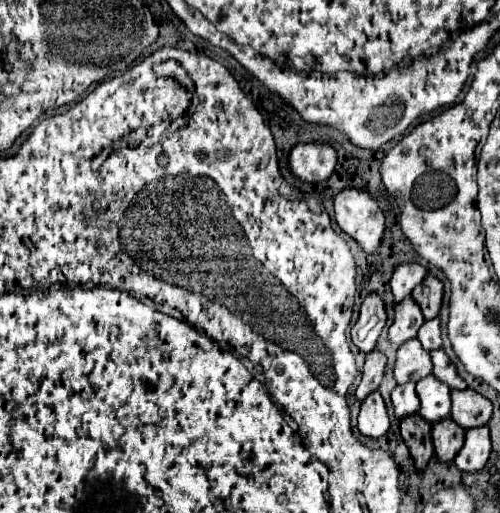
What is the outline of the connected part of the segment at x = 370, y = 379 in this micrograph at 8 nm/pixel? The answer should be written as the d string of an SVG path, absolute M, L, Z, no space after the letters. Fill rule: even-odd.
M372 350L366 356L366 364L364 364L364 370L362 370L362 380L356 388L358 402L362 402L366 398L366 394L372 394L374 390L378 390L378 386L384 380L384 372L386 372L386 356L378 350Z

